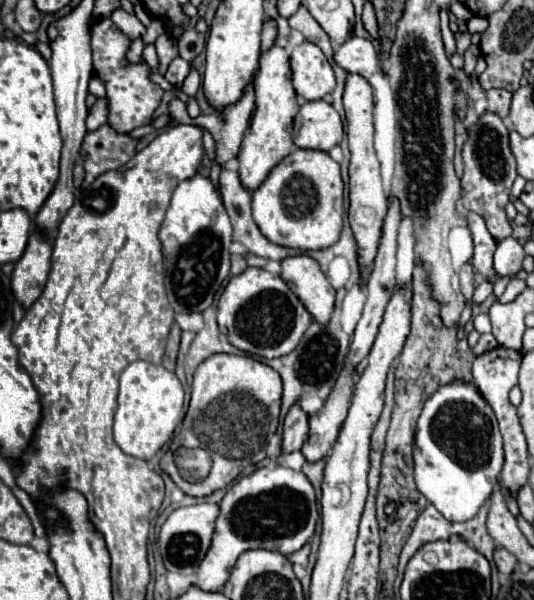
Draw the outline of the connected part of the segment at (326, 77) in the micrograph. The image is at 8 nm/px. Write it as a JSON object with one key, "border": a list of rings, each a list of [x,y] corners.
{"border":[[[303,42],[291,52],[293,86],[305,100],[321,100],[335,88],[335,74],[321,48],[313,42]]]}

